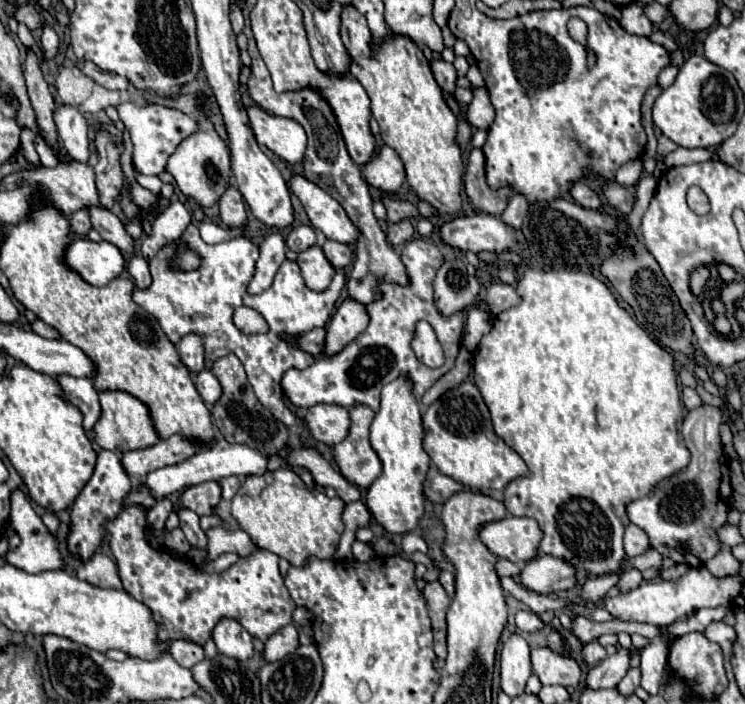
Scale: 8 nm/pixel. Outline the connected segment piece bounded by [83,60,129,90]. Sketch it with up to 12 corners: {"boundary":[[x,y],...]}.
{"boundary":[[85,60],[83,74],[107,90],[127,90],[129,80]]}

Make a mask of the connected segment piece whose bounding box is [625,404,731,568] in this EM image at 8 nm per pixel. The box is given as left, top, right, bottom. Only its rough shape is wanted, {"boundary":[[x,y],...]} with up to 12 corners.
{"boundary":[[721,410],[683,420],[691,462],[625,506],[651,548],[693,568],[729,510]]}

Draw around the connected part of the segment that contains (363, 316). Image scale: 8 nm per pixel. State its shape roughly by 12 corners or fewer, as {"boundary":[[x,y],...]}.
{"boundary":[[345,298],[327,326],[325,352],[339,352],[369,324],[367,306]]}

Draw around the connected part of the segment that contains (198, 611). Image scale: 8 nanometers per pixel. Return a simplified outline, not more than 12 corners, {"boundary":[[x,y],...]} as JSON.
{"boundary":[[147,512],[107,522],[123,590],[159,642],[203,646],[223,618],[267,642],[295,604],[279,556],[209,574],[149,546]]}

